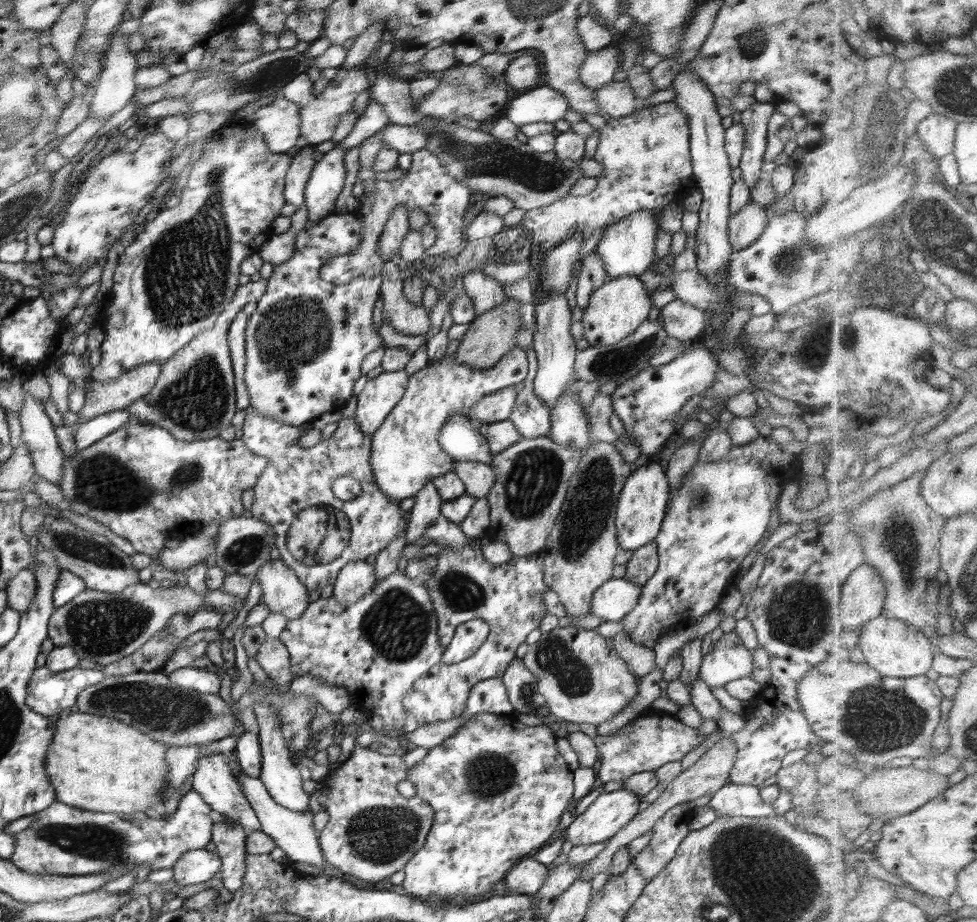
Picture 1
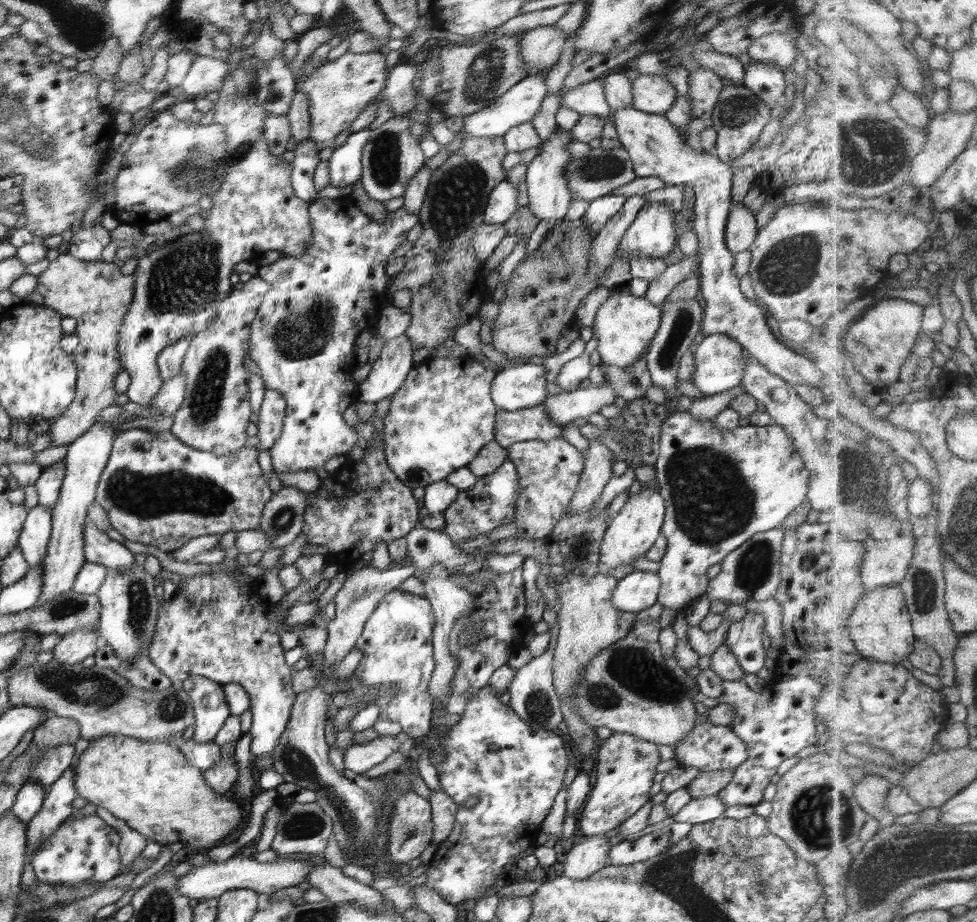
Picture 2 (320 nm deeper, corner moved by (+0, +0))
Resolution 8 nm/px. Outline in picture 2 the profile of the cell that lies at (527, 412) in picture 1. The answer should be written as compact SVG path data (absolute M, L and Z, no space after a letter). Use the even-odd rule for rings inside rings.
M610 383L589 385L564 391L558 395L548 394L542 405L548 411L554 422L561 427L568 425L576 418L588 418L590 415L599 414L604 406L614 403L616 394Z

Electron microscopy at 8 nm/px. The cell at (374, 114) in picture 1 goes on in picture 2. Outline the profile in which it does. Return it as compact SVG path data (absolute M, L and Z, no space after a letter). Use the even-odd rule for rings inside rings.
M398 64L389 68L384 90L379 99L388 100L392 112L403 115L415 110L416 99L412 82L416 78L418 65Z

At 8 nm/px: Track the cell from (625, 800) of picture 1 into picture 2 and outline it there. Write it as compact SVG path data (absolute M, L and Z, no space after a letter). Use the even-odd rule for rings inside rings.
M616 733L600 742L595 753L596 784L581 810L580 832L584 836L604 835L636 814L650 800L650 788L660 762L656 744L628 733Z

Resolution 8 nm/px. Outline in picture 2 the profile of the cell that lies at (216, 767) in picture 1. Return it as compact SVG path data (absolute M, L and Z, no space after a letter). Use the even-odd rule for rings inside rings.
M191 676L183 680L183 689L191 700L194 716L194 737L200 744L213 742L226 719L231 715L223 686L204 676Z

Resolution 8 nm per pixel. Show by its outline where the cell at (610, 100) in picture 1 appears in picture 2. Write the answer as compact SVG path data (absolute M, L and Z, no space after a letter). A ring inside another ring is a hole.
M641 74L631 82L633 107L636 110L663 115L675 105L675 86L662 75Z

